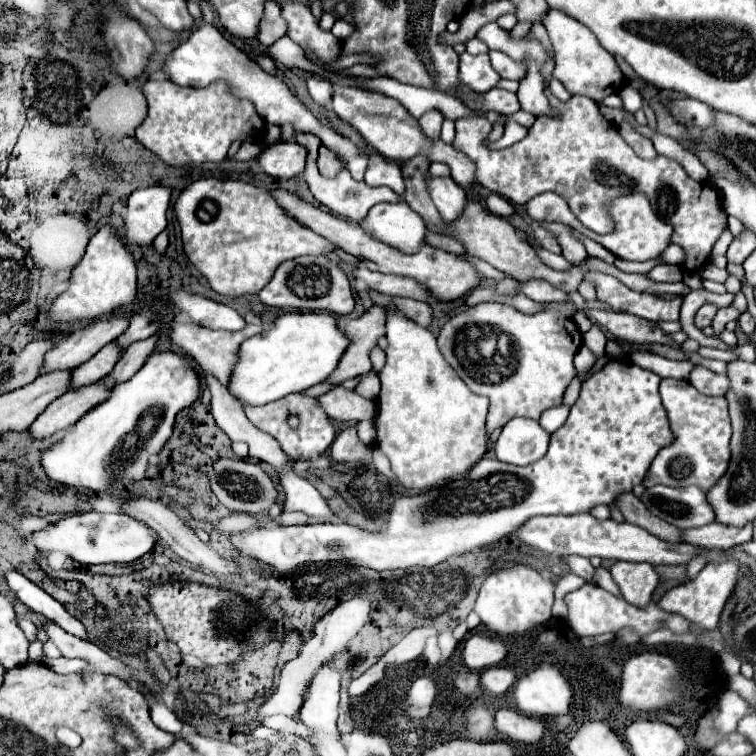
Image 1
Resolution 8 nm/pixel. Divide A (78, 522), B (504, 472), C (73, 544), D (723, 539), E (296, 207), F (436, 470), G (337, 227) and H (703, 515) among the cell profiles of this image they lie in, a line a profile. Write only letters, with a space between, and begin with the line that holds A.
A C
B
D
E G
F
H

